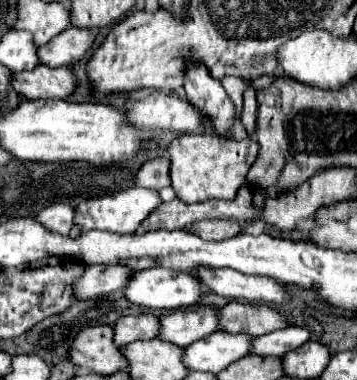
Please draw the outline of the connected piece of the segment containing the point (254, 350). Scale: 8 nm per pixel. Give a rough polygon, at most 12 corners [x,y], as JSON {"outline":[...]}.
{"outline":[[287,326],[251,338],[251,354],[283,356],[311,338],[307,328]]}

